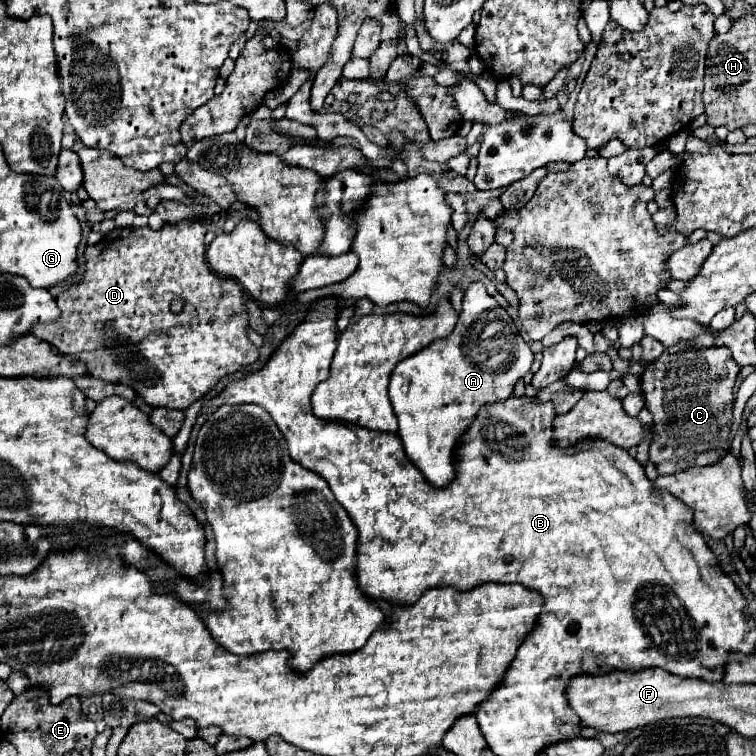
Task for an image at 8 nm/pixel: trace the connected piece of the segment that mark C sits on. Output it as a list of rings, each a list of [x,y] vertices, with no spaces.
[[[682,341],[666,349],[654,363],[642,373],[642,393],[646,397],[646,407],[654,415],[656,439],[650,445],[650,461],[656,465],[658,473],[676,473],[692,465],[716,463],[726,455],[730,447],[730,425],[732,425],[732,387],[736,383],[740,367],[732,359],[728,347],[696,347],[692,341]]]

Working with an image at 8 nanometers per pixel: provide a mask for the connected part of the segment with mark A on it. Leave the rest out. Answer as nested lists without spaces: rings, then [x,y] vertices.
[[[474,281],[464,291],[462,311],[452,333],[396,363],[388,393],[398,417],[398,435],[408,459],[420,467],[434,487],[448,485],[456,475],[454,447],[480,405],[508,399],[516,381],[530,371],[532,361],[532,351],[506,309],[488,295],[484,283]]]

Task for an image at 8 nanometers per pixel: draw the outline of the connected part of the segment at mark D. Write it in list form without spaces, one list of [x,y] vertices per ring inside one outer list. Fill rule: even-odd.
[[[186,219],[180,221],[176,225],[164,225],[162,229],[154,231],[150,227],[124,227],[124,229],[114,229],[110,231],[102,241],[98,241],[96,245],[88,245],[84,251],[84,277],[70,285],[68,289],[64,289],[56,303],[60,307],[60,317],[52,323],[44,323],[44,325],[34,325],[30,329],[32,335],[52,343],[58,351],[74,355],[76,359],[80,359],[86,365],[86,373],[90,377],[108,381],[108,383],[122,383],[132,387],[148,405],[156,405],[156,407],[176,407],[176,409],[184,409],[188,407],[192,401],[200,399],[202,395],[206,395],[220,377],[238,371],[244,365],[250,365],[258,359],[258,347],[254,343],[250,343],[250,339],[246,337],[246,327],[248,327],[248,315],[244,309],[244,301],[242,301],[242,287],[230,279],[230,277],[220,277],[216,271],[210,269],[208,261],[204,261],[204,225],[198,219]],[[174,299],[182,299],[184,307],[180,313],[172,313],[170,305]]]

